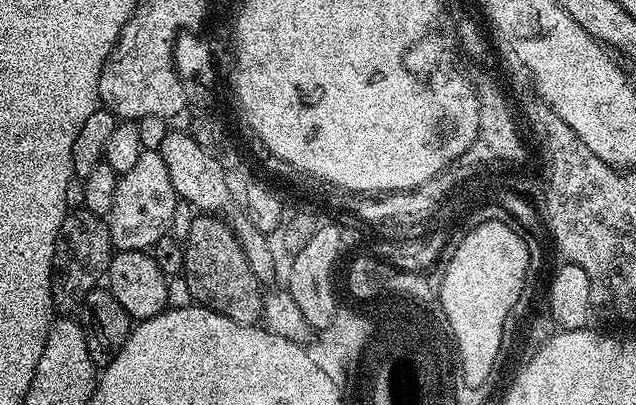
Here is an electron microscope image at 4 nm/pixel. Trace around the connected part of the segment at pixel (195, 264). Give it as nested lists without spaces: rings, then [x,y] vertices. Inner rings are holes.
[[[217,216],[194,217],[190,226],[190,234],[183,240],[185,247],[183,277],[187,280],[187,288],[191,288],[191,296],[196,305],[219,312],[244,326],[256,326],[261,322],[263,312],[263,300],[265,299],[263,283],[257,279],[255,272],[251,272],[251,264],[247,264],[247,256],[243,252],[239,240],[233,235],[228,221],[220,222],[221,220]]]

